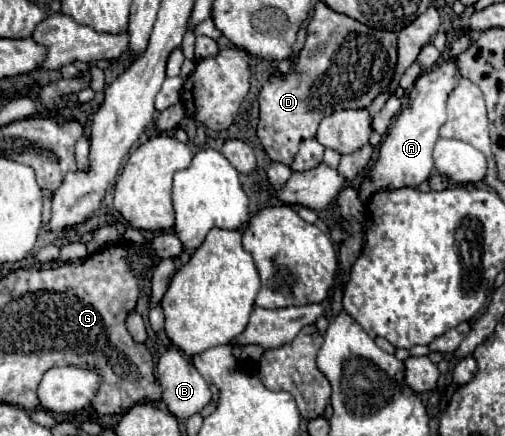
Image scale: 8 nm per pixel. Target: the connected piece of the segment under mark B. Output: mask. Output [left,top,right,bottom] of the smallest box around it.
[157,348,211,420]

